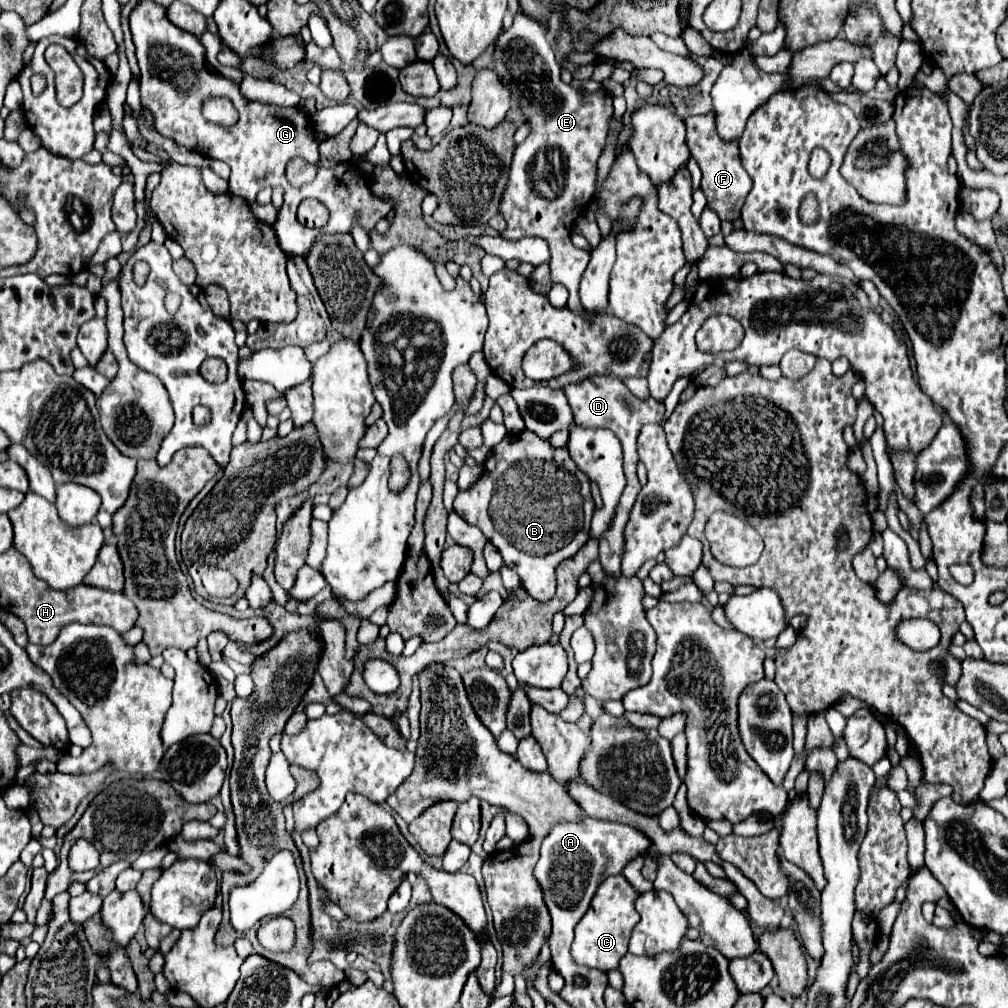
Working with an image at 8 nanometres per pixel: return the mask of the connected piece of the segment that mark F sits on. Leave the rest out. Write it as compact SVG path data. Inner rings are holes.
M696 115L686 119L686 129L688 129L688 147L692 155L696 157L700 169L702 169L702 191L708 199L708 207L718 213L720 219L734 221L740 217L742 203L748 195L748 175L740 163L738 155L738 143L726 143L718 139L716 127L714 127L714 115ZM700 121L700 123L698 123Z

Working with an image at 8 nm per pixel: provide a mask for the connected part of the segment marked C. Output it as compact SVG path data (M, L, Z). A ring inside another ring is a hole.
M614 875L598 887L590 911L580 919L576 927L576 937L572 943L572 957L578 965L584 967L596 967L600 971L612 971L618 967L620 959L628 953L628 939L634 929L634 925L640 921L640 915L634 909L634 901L638 897L638 891L626 881L624 875Z

